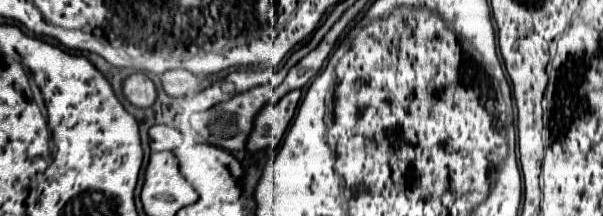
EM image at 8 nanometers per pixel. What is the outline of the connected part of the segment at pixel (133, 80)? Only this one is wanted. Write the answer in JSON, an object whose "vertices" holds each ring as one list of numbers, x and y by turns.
{"vertices":[[132,74,122,82,122,94,124,98,138,108,148,108,156,100,156,88,146,74]]}

